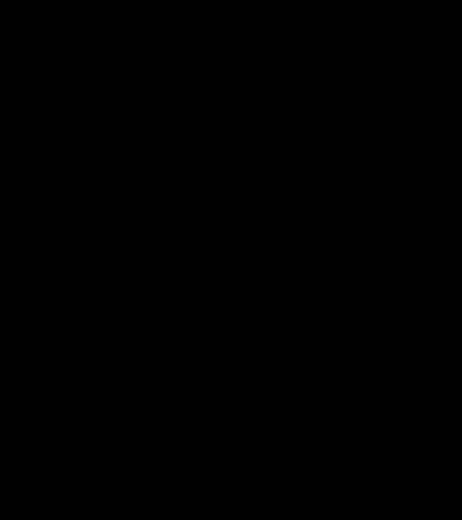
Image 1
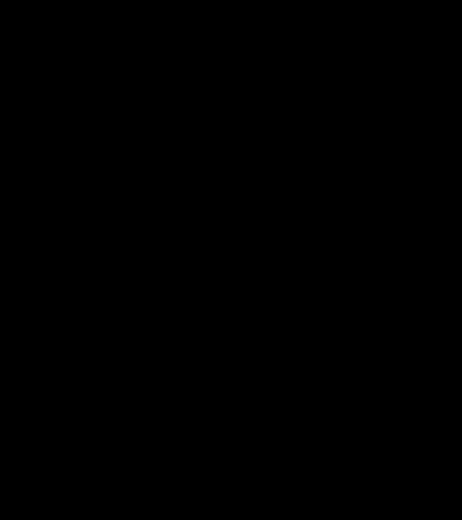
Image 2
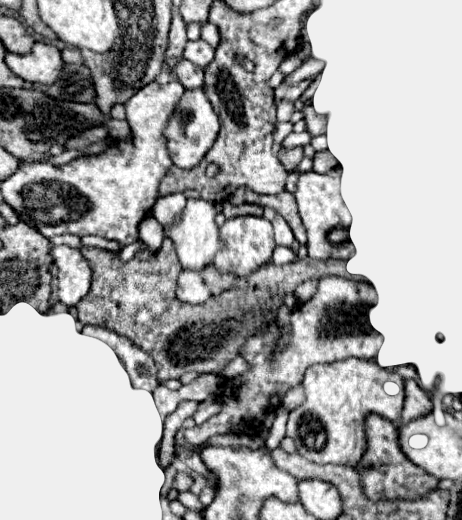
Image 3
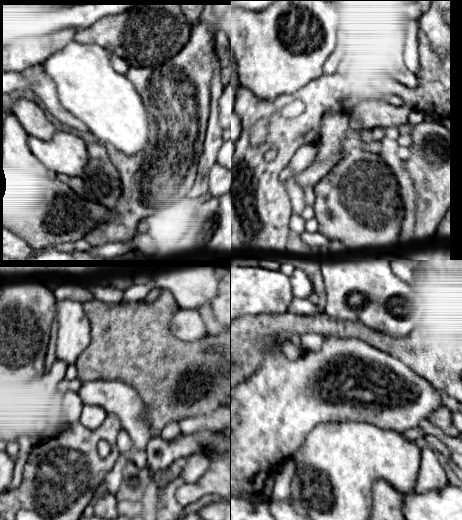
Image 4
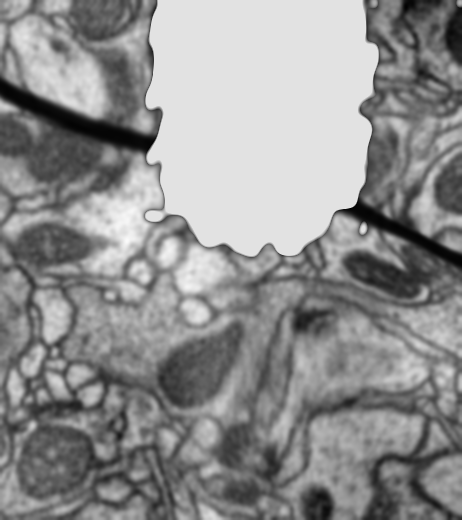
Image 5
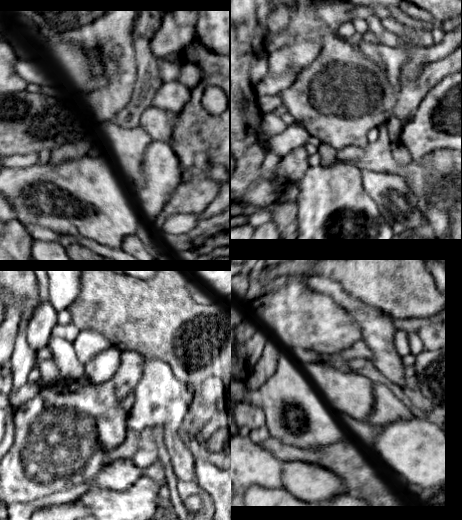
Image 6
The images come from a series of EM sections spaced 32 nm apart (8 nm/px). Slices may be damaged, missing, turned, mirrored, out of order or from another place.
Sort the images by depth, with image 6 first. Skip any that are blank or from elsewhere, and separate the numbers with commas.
6, 5, 3, 4

